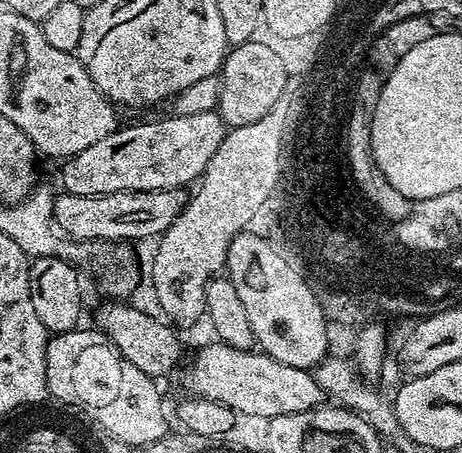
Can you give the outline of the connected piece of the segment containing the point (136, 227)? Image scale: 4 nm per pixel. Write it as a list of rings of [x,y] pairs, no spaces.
[[[184,188],[103,195],[80,195],[62,190],[53,196],[53,221],[62,235],[81,243],[135,243],[137,239],[158,238],[180,215],[188,200],[189,195]]]

